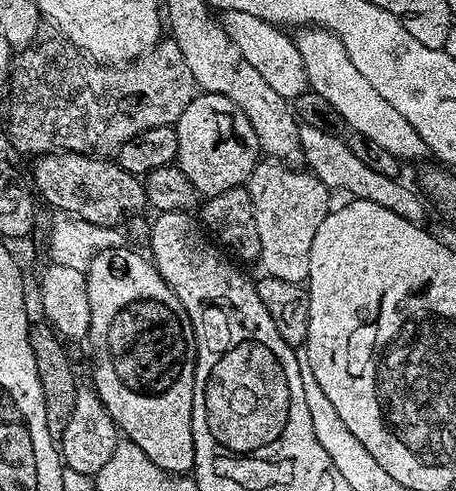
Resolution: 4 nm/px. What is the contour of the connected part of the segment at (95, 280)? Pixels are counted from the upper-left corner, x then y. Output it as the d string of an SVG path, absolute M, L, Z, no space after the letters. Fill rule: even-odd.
M131 247L122 249L108 249L98 252L93 257L86 270L88 282L86 283L86 299L90 303L90 327L86 338L86 346L92 352L92 381L91 388L96 390L96 394L102 399L106 411L114 419L117 430L127 440L132 441L162 471L167 473L178 473L188 475L196 468L194 463L194 435L192 434L192 408L194 407L194 371L196 370L196 338L192 335L192 322L189 321L178 295L162 279L162 275L157 271L155 265L147 256L135 253Z

